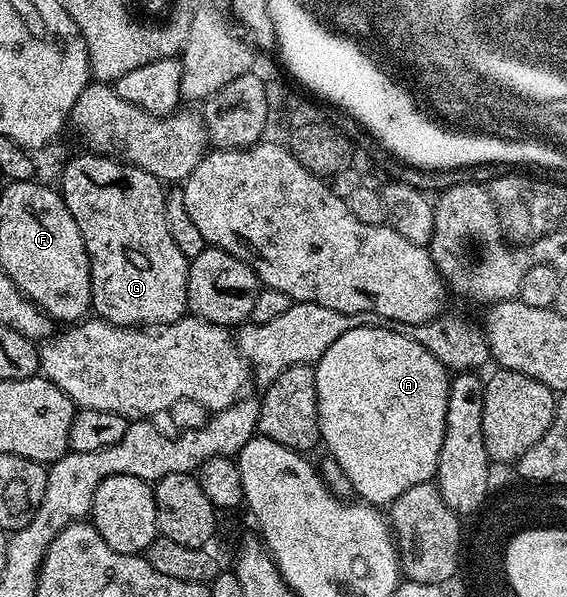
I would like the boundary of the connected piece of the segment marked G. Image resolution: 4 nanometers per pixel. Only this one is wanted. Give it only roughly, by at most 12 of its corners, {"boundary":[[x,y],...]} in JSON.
{"boundary":[[86,152],[59,192],[87,247],[92,312],[126,327],[188,310],[166,186]]}

